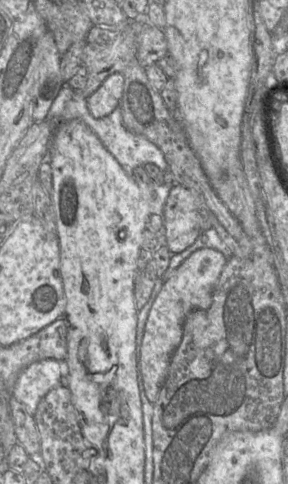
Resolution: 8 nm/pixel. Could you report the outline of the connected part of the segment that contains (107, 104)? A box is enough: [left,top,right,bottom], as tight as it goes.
[87,73,124,118]

